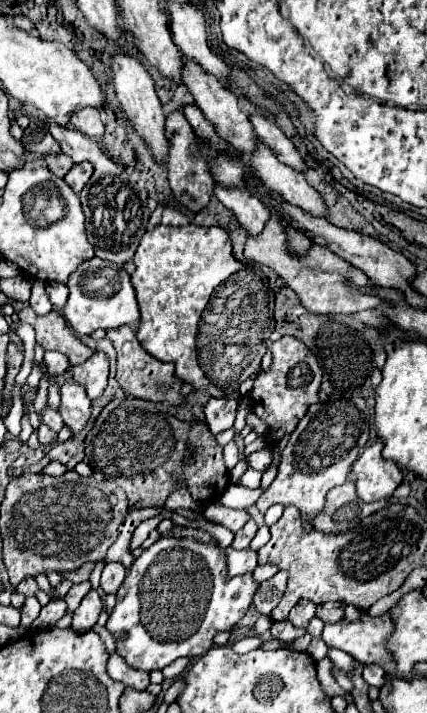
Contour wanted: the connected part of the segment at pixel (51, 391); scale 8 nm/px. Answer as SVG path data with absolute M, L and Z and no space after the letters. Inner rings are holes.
M50 374L48 375L48 380L50 383L48 388L48 404L50 405L50 407L57 409L60 405L60 394L58 384L56 378L51 376Z

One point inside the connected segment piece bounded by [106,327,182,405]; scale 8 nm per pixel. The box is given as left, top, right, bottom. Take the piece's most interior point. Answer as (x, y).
(138, 373)

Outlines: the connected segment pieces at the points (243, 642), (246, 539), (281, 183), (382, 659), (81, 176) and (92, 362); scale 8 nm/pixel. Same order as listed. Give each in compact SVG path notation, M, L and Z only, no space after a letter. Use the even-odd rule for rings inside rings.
M244 637L244 639L240 639L240 641L236 641L232 645L232 651L234 653L248 653L252 649L258 649L260 645L262 645L262 639L258 639L258 637Z
M248 519L248 523L236 533L236 537L234 537L234 541L232 541L232 547L234 547L234 549L246 549L246 547L250 545L252 537L256 535L256 529L258 529L258 525L256 525L252 519Z
M258 143L256 153L250 157L250 165L268 189L280 193L288 203L294 203L294 207L300 207L310 215L326 217L326 203L322 203L318 191L308 185L302 173L280 163L264 143Z
M390 613L382 615L382 617L366 615L356 623L348 623L346 619L342 619L338 623L324 625L322 639L328 647L336 647L336 649L342 649L342 651L354 655L362 665L376 663L388 673L388 677L396 677L394 675L394 655L390 655L390 651L386 651L386 639L390 639L390 631L394 631L394 621L390 619Z
M82 161L82 163L74 165L74 167L68 171L68 175L64 177L64 181L66 181L76 193L80 193L80 191L84 189L84 185L90 181L90 177L92 177L92 165L90 165L88 161Z
M98 351L82 365L70 367L66 373L74 375L76 383L84 385L90 399L98 399L108 385L108 357Z

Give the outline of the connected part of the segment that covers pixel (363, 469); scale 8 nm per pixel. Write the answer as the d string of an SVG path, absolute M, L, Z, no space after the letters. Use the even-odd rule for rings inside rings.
M382 441L374 447L364 449L364 453L354 461L352 473L356 475L356 493L364 503L390 499L396 487L402 483L402 471L394 461L386 461L380 455Z

